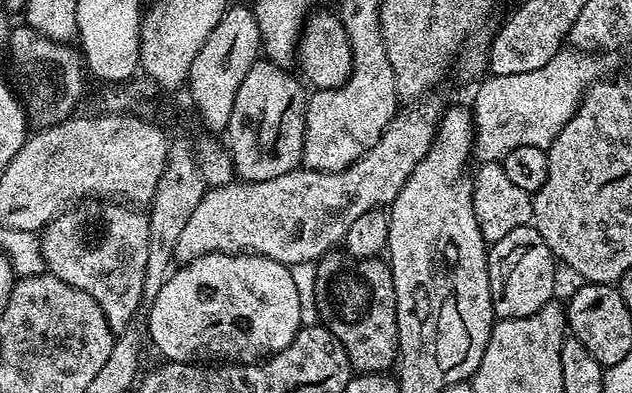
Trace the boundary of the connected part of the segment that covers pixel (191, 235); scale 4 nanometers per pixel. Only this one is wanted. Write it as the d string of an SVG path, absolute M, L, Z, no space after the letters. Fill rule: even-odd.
M426 97L421 100L411 111L406 109L399 110L395 115L394 120L384 129L384 133L380 137L380 141L376 141L376 145L372 149L368 149L368 153L364 153L352 165L348 165L339 171L311 171L309 169L299 169L297 171L289 171L284 173L284 177L272 177L272 181L256 181L248 183L245 181L235 181L224 185L223 187L212 187L207 189L204 197L200 201L200 205L196 205L196 210L192 212L192 217L188 217L188 222L184 225L184 230L180 232L180 241L176 241L175 260L179 264L190 263L196 258L204 254L216 254L222 252L226 255L240 255L249 253L252 255L262 255L264 258L271 258L272 261L285 263L287 265L295 265L302 262L313 263L321 260L323 256L330 251L334 246L341 244L345 240L348 229L352 229L352 224L355 223L356 217L364 217L364 213L382 209L394 202L394 199L400 193L400 189L404 189L404 185L408 181L408 177L412 177L412 169L416 169L416 165L420 165L420 161L428 153L428 149L434 140L434 134L438 132L438 120L441 119L444 110L443 104L438 104L436 100L430 99L434 97Z

